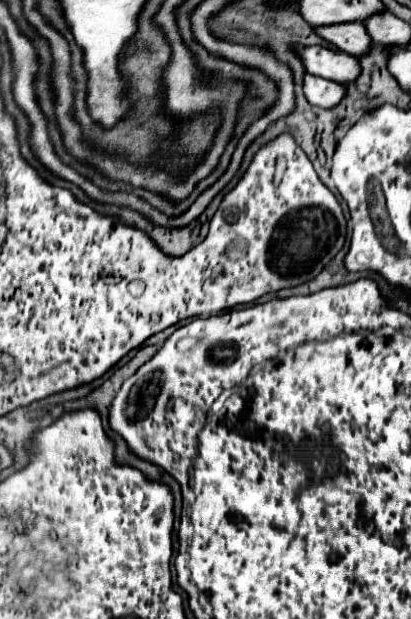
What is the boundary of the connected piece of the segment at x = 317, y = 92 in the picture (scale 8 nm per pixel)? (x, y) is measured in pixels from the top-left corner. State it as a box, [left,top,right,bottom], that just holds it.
[303,73,345,109]

